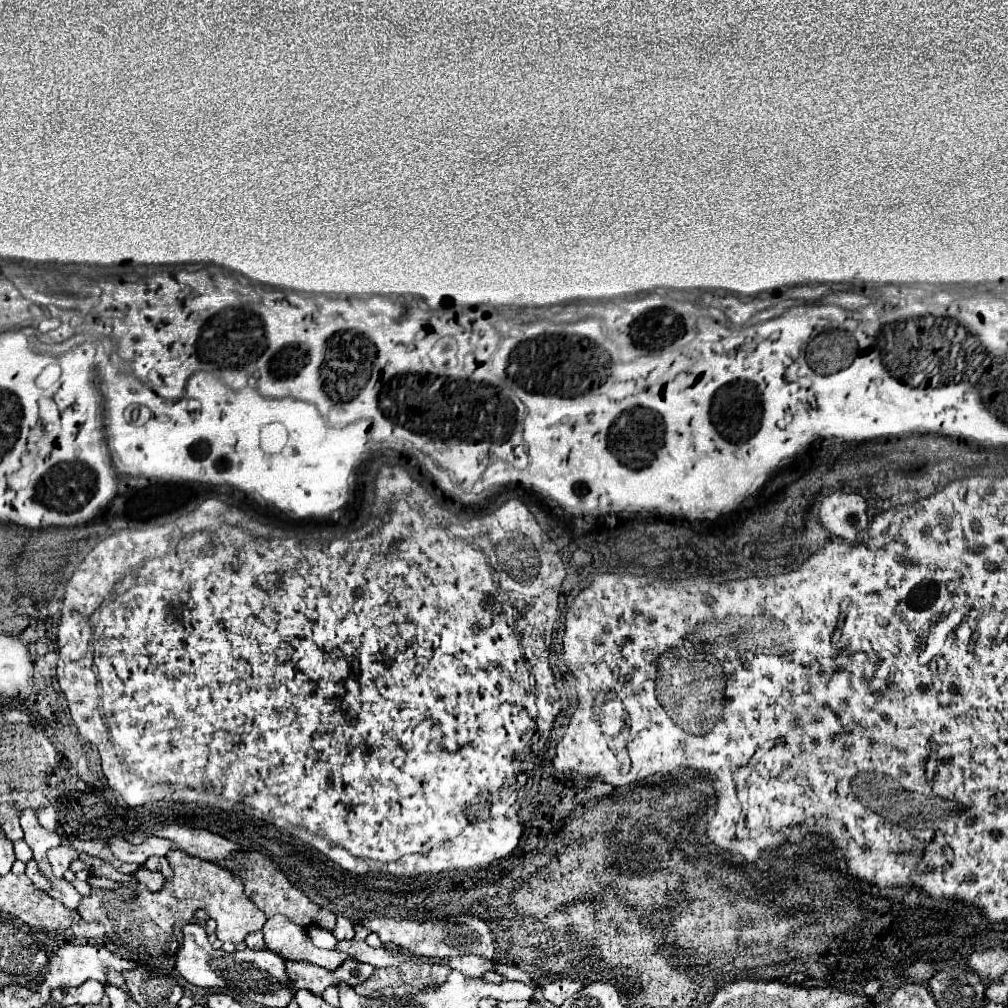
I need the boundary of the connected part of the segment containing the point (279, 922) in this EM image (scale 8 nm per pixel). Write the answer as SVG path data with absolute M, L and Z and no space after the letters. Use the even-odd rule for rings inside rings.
M282 916L270 918L264 924L262 932L264 932L266 946L290 960L302 960L302 962L322 966L326 970L335 970L346 958L350 958L338 950L316 948L308 938L306 928L300 928Z

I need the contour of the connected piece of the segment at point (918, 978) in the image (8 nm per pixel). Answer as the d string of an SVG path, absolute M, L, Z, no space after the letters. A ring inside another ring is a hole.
M916 962L906 968L906 978L912 982L928 982L928 978L934 974L934 966L928 962Z

